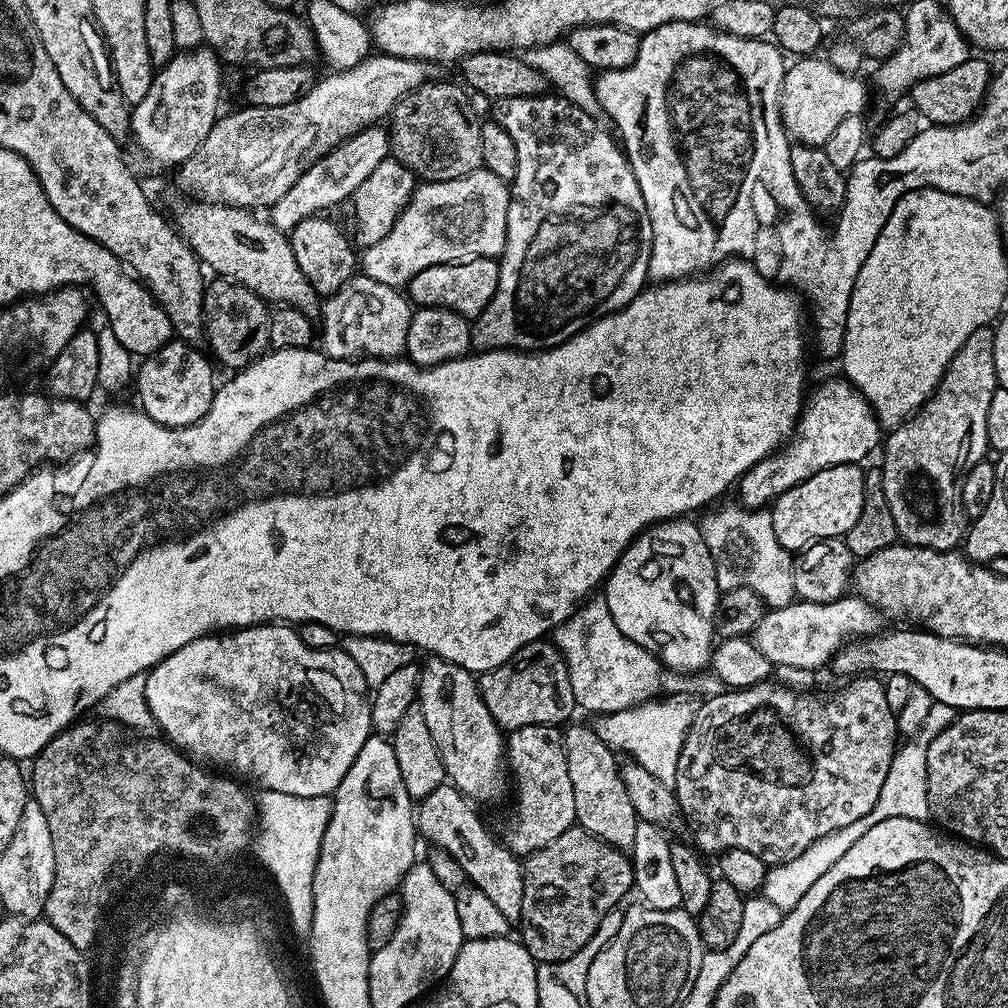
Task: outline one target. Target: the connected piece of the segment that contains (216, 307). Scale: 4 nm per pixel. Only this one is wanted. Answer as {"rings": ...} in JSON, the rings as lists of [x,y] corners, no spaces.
{"rings":[[[216,278],[205,287],[204,290],[204,331],[206,333],[206,344],[212,347],[211,355],[217,361],[221,360],[226,367],[231,370],[239,370],[248,367],[254,360],[259,360],[261,356],[269,351],[268,343],[268,318],[270,308],[265,301],[254,295],[246,286],[235,284],[232,280]]]}

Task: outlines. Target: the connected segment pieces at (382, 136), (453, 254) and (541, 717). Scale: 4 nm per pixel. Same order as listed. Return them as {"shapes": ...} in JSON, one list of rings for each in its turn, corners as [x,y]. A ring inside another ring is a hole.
{"shapes":[[[[373,126],[360,129],[359,132],[349,136],[344,143],[333,148],[327,156],[315,160],[298,178],[298,182],[294,182],[294,186],[290,186],[290,190],[286,190],[286,194],[282,194],[282,198],[278,198],[278,202],[271,205],[270,222],[278,231],[291,234],[308,216],[327,213],[327,208],[332,208],[343,200],[351,201],[358,186],[362,186],[362,182],[366,182],[366,178],[374,174],[374,166],[378,166],[378,162],[389,159],[389,156],[387,127]]],[[[484,166],[465,177],[421,183],[409,198],[407,206],[396,217],[386,238],[363,249],[363,275],[374,278],[374,282],[382,282],[400,290],[411,282],[414,274],[426,270],[426,266],[454,264],[458,260],[473,260],[483,256],[498,258],[504,253],[506,246],[506,222],[511,201],[510,188],[506,181]]],[[[547,639],[530,642],[522,646],[518,654],[502,662],[502,666],[479,673],[478,699],[486,706],[486,710],[490,710],[494,722],[504,730],[531,724],[560,726],[571,721],[572,711],[578,708],[574,686],[570,684],[568,664],[556,645]]]]}

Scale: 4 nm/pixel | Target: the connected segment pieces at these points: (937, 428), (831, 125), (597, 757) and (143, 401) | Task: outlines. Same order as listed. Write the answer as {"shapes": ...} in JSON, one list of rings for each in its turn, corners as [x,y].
{"shapes":[[[[991,327],[979,328],[962,342],[958,354],[948,363],[936,391],[918,411],[904,423],[887,433],[882,444],[884,452],[884,489],[890,514],[894,514],[897,537],[916,548],[929,548],[939,552],[953,551],[966,535],[966,517],[962,506],[962,490],[966,474],[975,464],[981,463],[990,452],[988,443],[988,415],[998,381],[994,366],[995,331]]],[[[819,55],[797,59],[787,65],[784,85],[780,91],[780,117],[784,131],[795,143],[823,148],[843,120],[851,116],[864,116],[868,104],[868,88],[859,75],[843,72]]],[[[569,723],[563,729],[566,766],[570,769],[570,782],[574,782],[576,824],[610,846],[630,850],[634,846],[638,817],[622,782],[621,761],[610,745],[602,742],[595,727],[576,723]]],[[[173,338],[153,356],[143,357],[135,369],[134,386],[136,384],[136,392],[140,395],[139,407],[154,418],[154,422],[167,428],[197,424],[212,409],[212,399],[216,397],[218,387],[217,381],[212,381],[213,361],[196,348],[199,347]]]]}

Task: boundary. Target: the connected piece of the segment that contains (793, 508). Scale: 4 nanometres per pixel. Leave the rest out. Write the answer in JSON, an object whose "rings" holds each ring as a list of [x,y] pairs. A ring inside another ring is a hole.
{"rings":[[[860,464],[830,466],[776,497],[770,505],[774,534],[778,534],[778,542],[784,544],[786,551],[799,554],[805,542],[843,538],[862,514],[864,473]]]}

